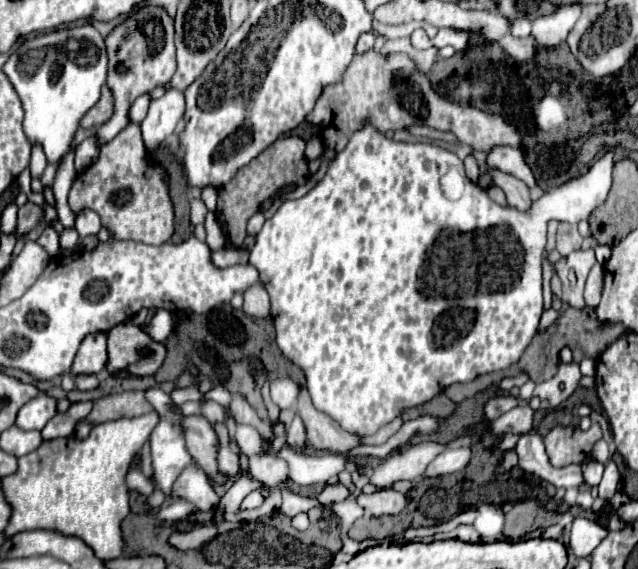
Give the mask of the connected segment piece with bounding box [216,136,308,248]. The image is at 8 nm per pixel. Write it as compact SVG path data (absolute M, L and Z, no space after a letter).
M286 136L276 140L270 148L266 148L252 164L246 164L232 176L224 188L218 188L218 206L216 206L216 216L222 226L222 232L228 240L228 248L240 248L238 244L232 244L230 240L246 240L246 224L250 216L254 216L260 208L260 204L270 198L278 188L286 184L304 184L308 178L308 160L304 158L304 140L296 136Z

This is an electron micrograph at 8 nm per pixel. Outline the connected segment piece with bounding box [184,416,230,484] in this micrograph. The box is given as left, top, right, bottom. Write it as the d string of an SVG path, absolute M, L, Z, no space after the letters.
M186 416L186 446L200 468L214 484L226 484L230 480L228 474L218 468L218 434L212 424L204 416Z

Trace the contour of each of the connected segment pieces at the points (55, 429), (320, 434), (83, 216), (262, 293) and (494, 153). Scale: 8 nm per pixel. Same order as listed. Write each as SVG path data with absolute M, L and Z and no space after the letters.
M78 402L78 404L72 404L68 412L56 414L56 416L44 426L42 436L44 436L46 440L72 436L72 434L74 434L74 426L90 414L92 406L94 406L94 402Z
M302 388L300 396L298 396L298 414L304 420L304 426L308 432L308 442L316 450L330 450L330 452L346 454L352 446L356 446L360 442L368 442L364 438L360 440L358 436L342 430L340 424L336 424L336 420L332 420L324 412L316 410L306 388Z
M84 210L84 212L78 212L78 214L76 214L76 224L74 224L74 228L78 230L80 238L84 238L84 236L88 236L88 234L96 234L96 232L102 228L102 224L100 224L100 218L96 216L96 212Z
M254 284L252 288L248 288L248 292L244 292L242 310L254 318L270 318L270 300L262 284Z
M496 146L486 152L486 164L488 168L498 168L502 172L508 172L516 178L520 178L529 188L536 186L535 177L532 176L530 168L524 162L524 156L518 148L512 146Z

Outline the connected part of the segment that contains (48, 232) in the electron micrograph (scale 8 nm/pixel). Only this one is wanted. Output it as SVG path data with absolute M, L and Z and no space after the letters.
M46 226L44 232L42 232L40 238L38 238L38 244L44 246L50 256L54 256L54 254L58 252L58 248L60 248L60 246L58 246L58 232L56 232L52 226Z

